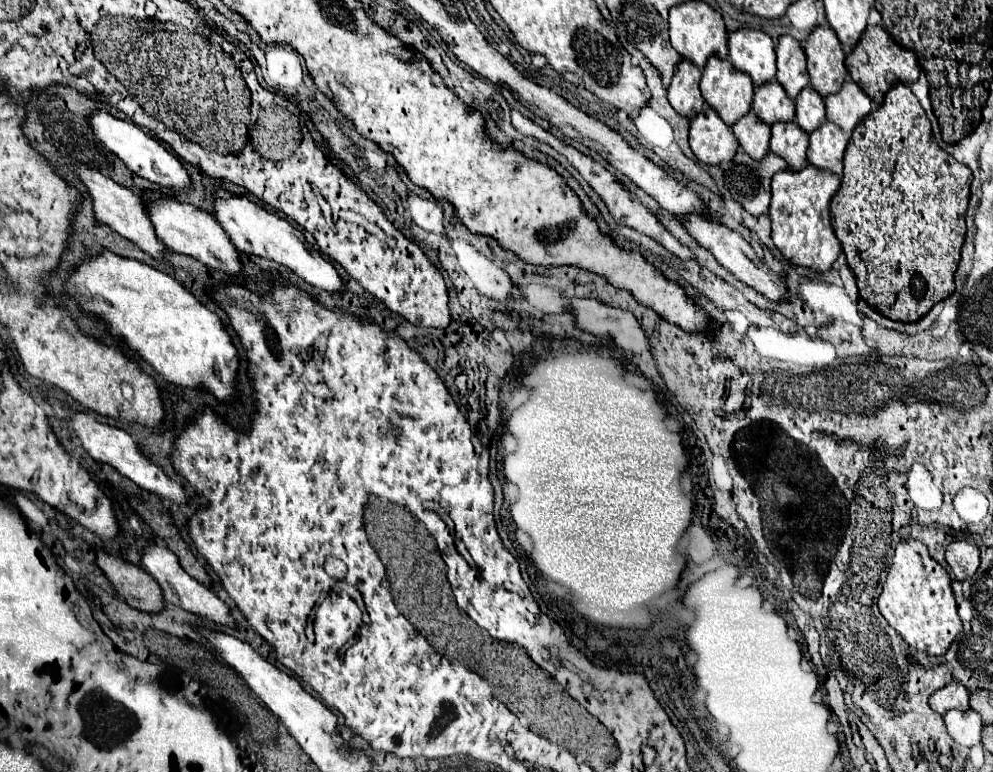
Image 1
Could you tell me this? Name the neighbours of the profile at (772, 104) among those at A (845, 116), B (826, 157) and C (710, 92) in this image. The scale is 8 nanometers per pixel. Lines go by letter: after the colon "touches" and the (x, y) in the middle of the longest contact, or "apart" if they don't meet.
A: apart
B: apart
C: touches (752, 98)

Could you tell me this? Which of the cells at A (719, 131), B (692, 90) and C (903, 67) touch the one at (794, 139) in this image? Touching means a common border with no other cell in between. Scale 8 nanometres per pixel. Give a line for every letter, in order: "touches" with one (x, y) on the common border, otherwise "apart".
A: apart
B: apart
C: apart

